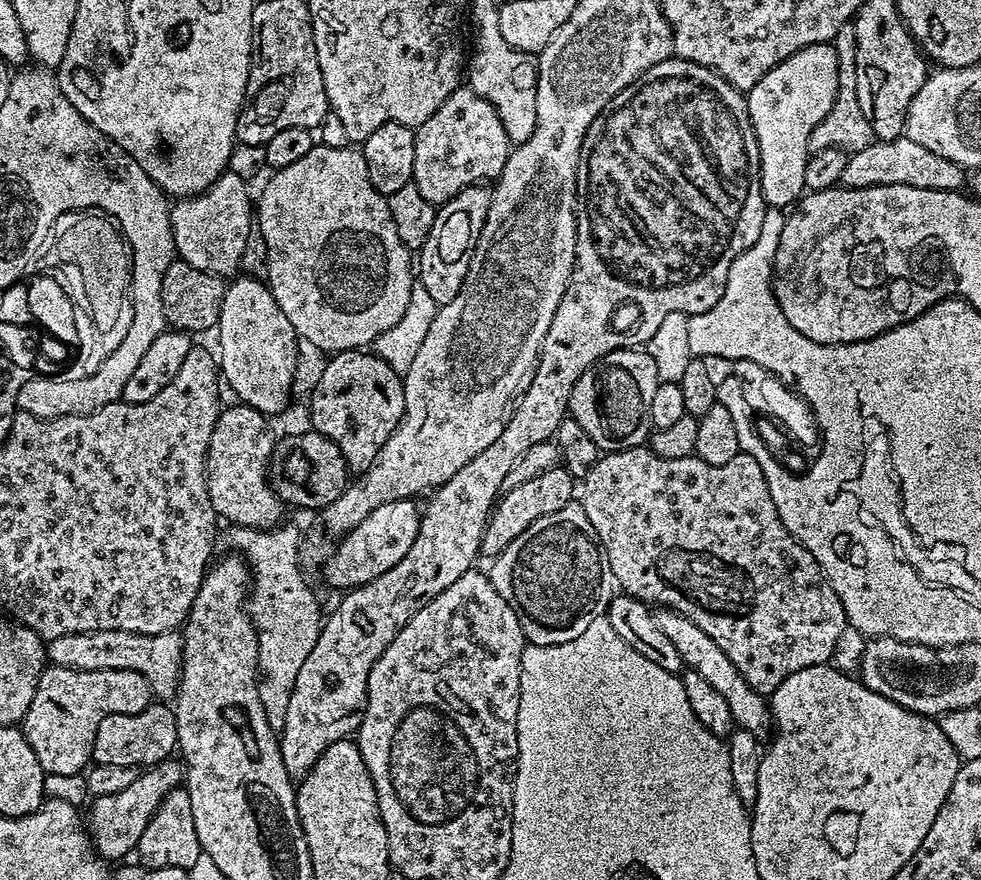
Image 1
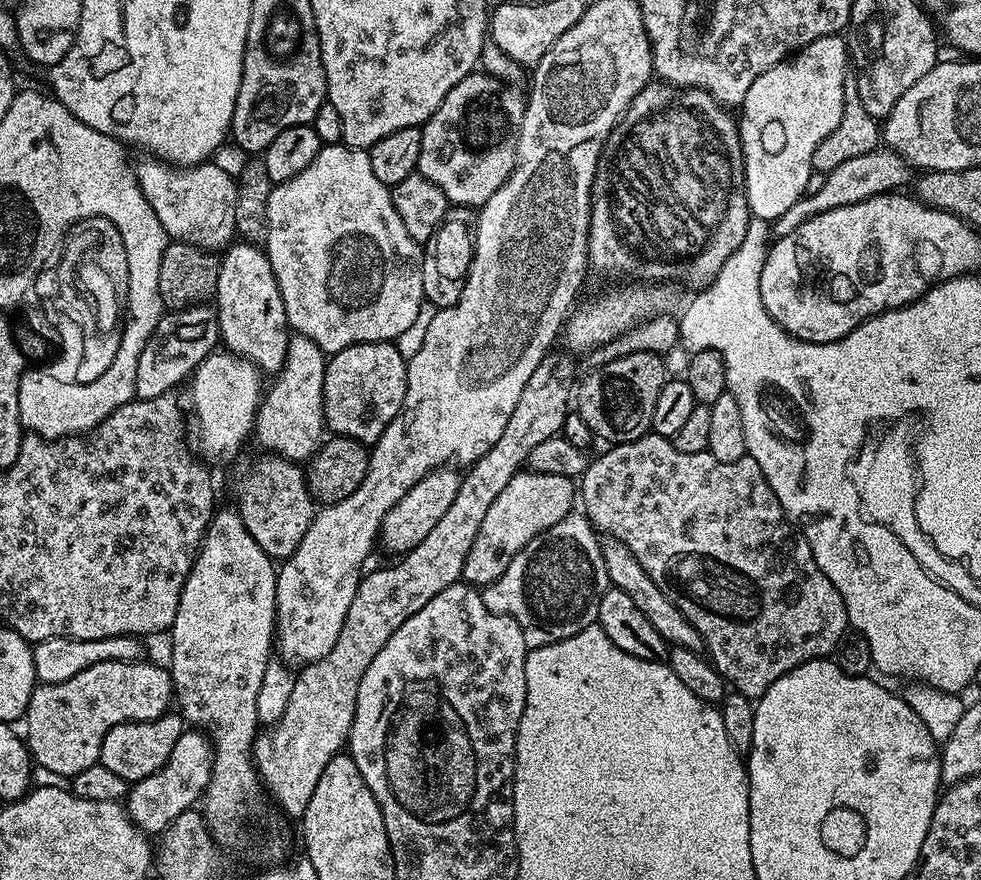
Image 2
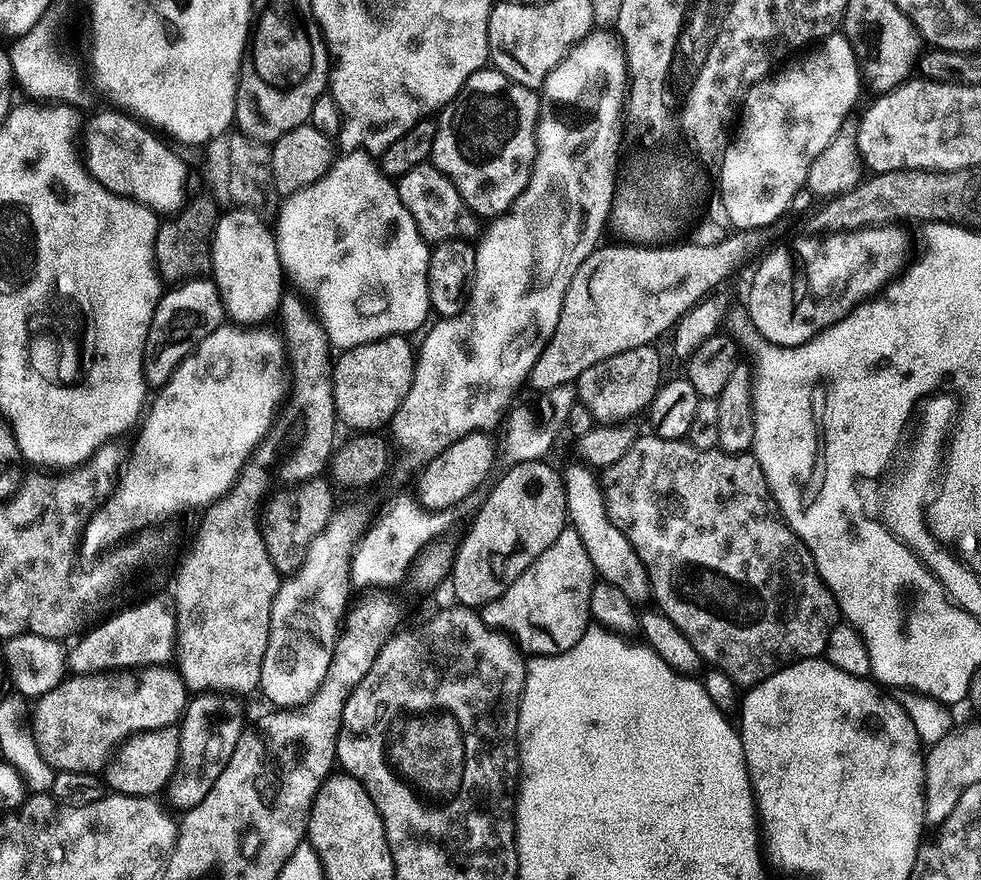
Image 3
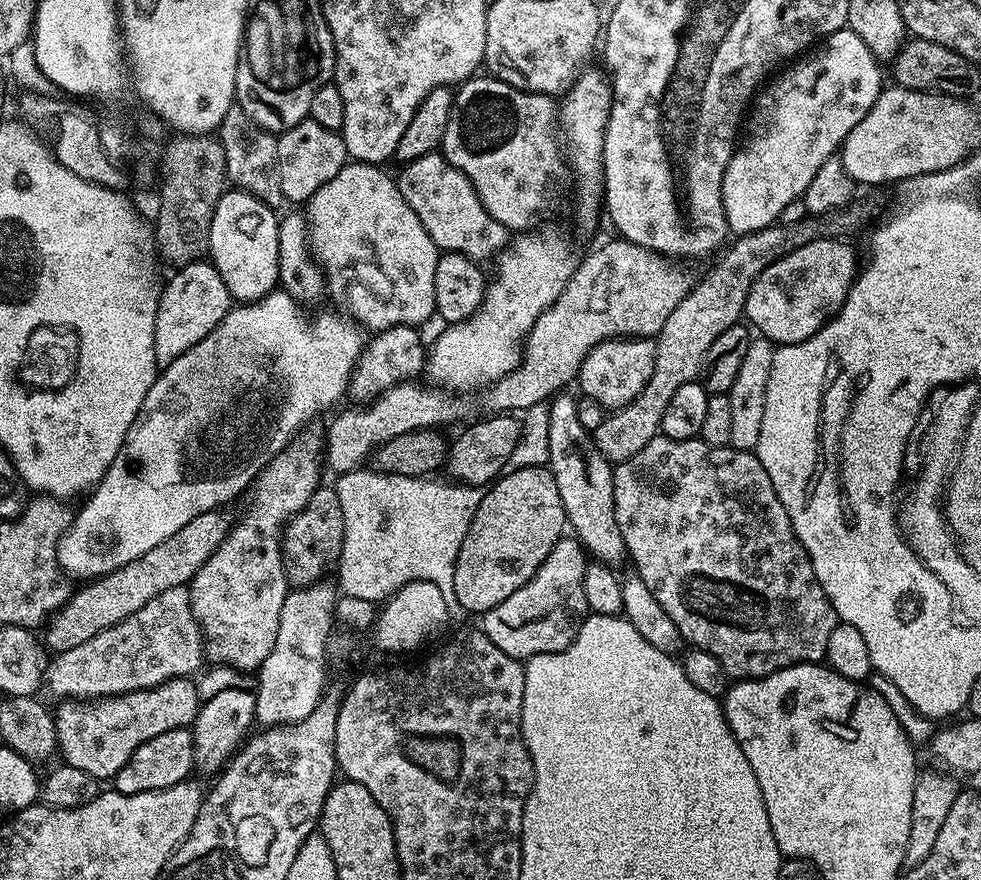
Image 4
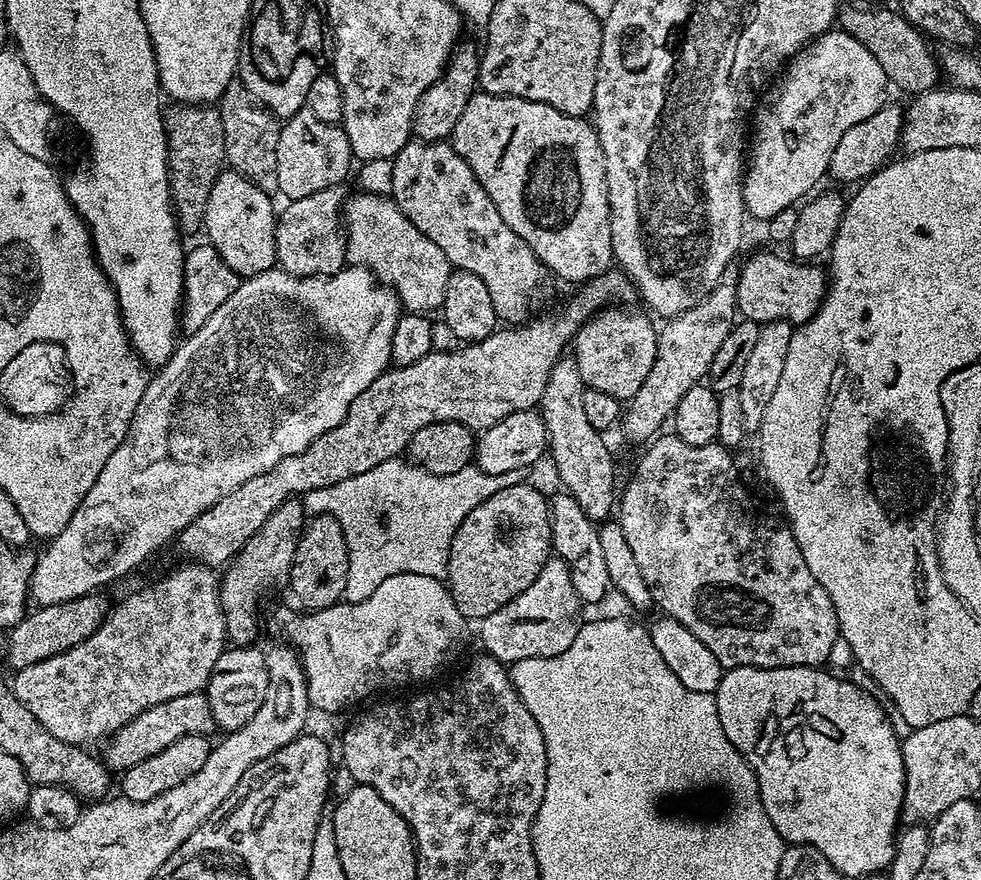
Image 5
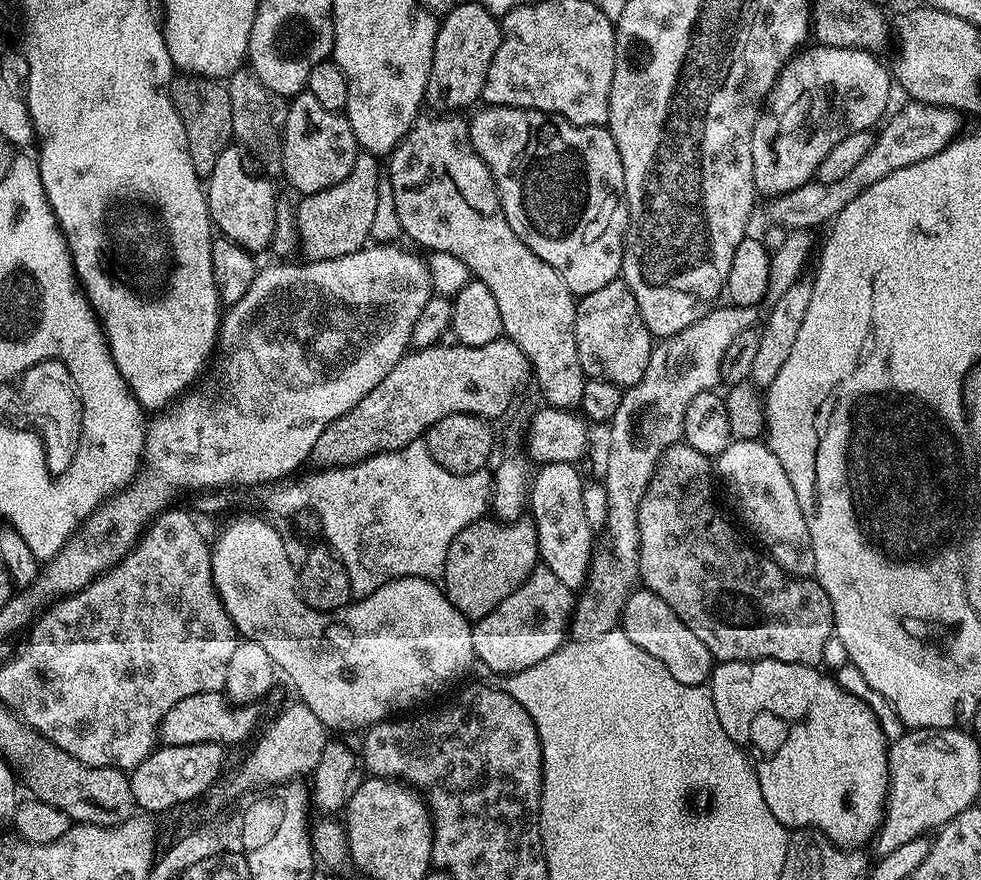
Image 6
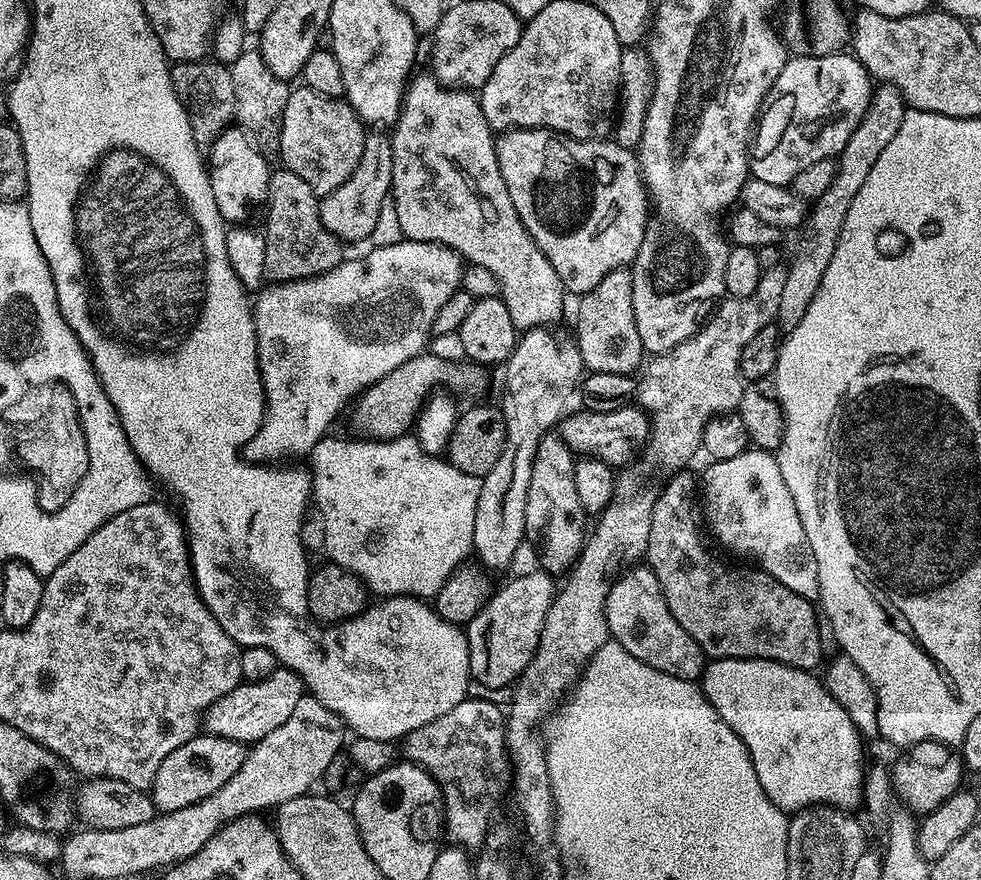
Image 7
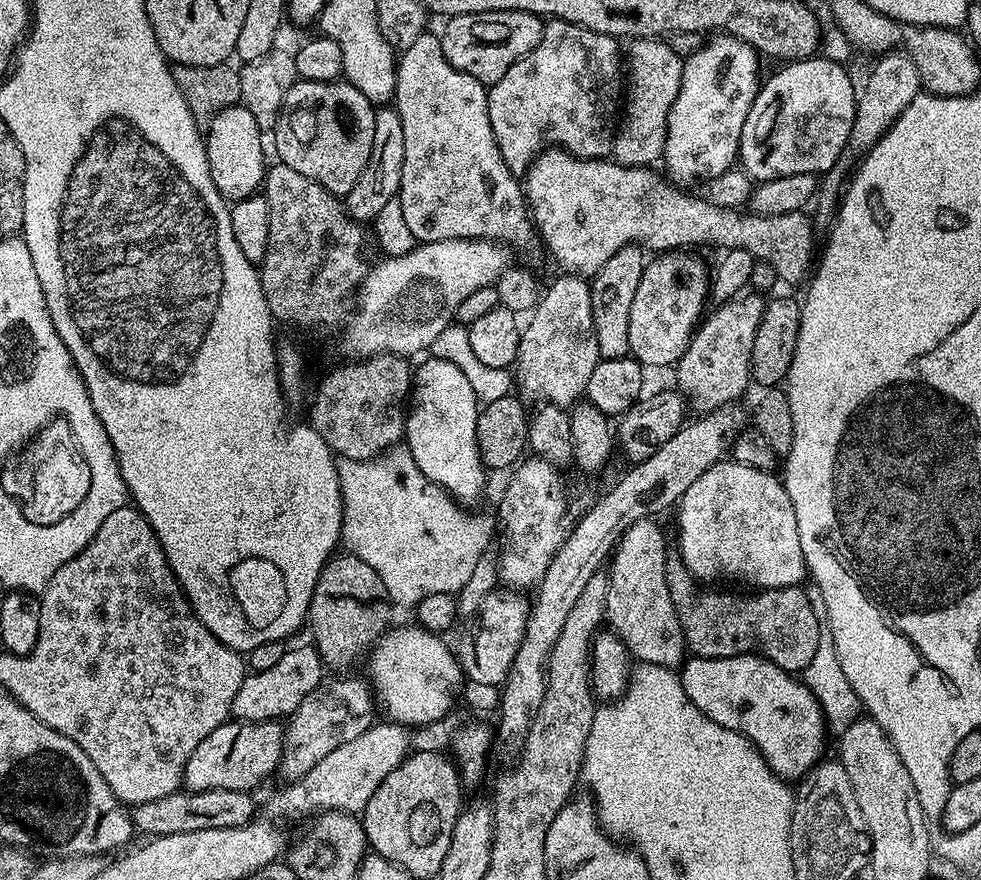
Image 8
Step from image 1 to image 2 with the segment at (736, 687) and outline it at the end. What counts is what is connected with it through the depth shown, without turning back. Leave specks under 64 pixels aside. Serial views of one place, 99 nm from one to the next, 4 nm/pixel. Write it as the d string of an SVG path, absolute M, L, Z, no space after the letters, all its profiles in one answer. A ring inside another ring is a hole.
M608 538L601 543L600 549L602 562L606 562L609 585L628 595L633 600L634 606L638 606L638 610L646 614L650 626L654 626L654 630L658 630L658 634L662 634L662 638L667 640L669 645L686 646L688 650L695 652L700 652L704 648L704 640L698 634L698 630L694 630L694 626L682 614L682 610L678 610L678 606L674 606L674 602L670 602L670 598L666 598L666 594L658 590L654 578L650 578L650 574L642 570L642 562L638 562L638 558L634 558L634 554L630 554L630 550L622 546L622 542Z

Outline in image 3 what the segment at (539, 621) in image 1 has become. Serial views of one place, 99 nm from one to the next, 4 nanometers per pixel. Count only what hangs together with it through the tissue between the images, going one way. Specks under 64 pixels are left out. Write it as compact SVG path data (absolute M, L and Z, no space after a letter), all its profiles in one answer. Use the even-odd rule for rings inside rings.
M565 526L562 534L558 534L558 538L554 538L554 542L550 542L550 546L546 546L546 550L542 550L534 562L530 562L528 569L509 586L506 594L479 609L480 617L486 626L507 632L521 652L532 656L557 656L570 650L570 646L574 646L574 642L578 642L578 638L582 638L590 626L590 594L597 583L598 577L590 562L590 554L586 554L586 546L582 546L582 538L578 538L573 528Z

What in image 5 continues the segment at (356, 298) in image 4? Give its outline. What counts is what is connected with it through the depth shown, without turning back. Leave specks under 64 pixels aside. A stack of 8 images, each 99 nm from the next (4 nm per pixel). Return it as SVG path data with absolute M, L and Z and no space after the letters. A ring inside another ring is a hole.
M363 190L357 196L349 195L344 201L342 220L346 225L348 246L347 263L368 268L379 283L396 293L404 312L432 314L443 309L446 281L453 272L451 262L402 214L391 195L380 195Z

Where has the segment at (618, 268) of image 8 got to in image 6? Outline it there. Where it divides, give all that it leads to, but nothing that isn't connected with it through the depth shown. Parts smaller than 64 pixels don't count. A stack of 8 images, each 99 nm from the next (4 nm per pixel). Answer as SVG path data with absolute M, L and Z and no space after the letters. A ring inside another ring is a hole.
M622 278L606 282L594 294L579 297L576 306L576 341L578 362L590 380L614 382L619 388L634 386L646 374L654 347L651 330L642 322L638 302L630 286Z

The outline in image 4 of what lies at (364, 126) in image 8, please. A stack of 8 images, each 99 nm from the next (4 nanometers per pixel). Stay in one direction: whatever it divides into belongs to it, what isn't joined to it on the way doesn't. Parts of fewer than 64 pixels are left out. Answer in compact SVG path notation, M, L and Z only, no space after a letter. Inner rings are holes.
M303 120L298 122L298 126L279 133L275 173L285 201L293 200L296 203L293 205L303 205L315 192L322 190L322 186L326 186L326 182L330 182L330 178L334 178L349 160L343 135L326 130L326 126L318 126L318 122L313 120Z

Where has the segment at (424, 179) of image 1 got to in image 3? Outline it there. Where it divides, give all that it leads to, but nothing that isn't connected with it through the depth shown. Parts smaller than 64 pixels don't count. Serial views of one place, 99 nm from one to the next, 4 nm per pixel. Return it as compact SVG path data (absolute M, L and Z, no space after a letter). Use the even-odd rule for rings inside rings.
M485 66L470 74L458 90L456 97L445 108L441 108L435 117L436 133L430 162L458 190L465 209L469 213L495 218L522 194L526 182L532 173L532 163L536 157L536 119L540 116L541 97L533 89L515 84L506 74Z

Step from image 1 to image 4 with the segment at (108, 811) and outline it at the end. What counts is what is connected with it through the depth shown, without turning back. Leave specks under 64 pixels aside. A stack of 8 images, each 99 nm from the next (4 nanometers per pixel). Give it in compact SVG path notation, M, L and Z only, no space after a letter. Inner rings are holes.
M220 688L213 696L205 695L200 709L190 726L194 738L195 767L204 772L216 774L241 747L242 741L249 735L256 719L256 693L248 688Z

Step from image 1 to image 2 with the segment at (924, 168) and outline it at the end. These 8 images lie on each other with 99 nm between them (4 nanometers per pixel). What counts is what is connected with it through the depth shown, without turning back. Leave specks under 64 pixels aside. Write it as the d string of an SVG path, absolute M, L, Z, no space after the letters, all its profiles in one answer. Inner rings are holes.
M877 146L870 154L858 154L858 158L850 158L842 162L842 166L834 166L824 177L822 187L814 194L801 196L786 214L771 221L770 232L773 237L779 238L786 234L794 234L802 222L822 214L826 210L834 210L838 206L854 206L854 202L862 202L871 196L881 196L883 192L904 190L913 183L914 169L903 156L892 151L887 146Z

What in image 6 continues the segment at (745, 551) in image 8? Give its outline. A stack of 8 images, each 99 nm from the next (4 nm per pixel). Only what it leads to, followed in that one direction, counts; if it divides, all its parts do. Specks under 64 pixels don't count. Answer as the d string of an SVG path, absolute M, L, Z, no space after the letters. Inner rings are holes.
M763 439L733 440L722 450L720 456L715 457L714 472L722 483L728 487L740 516L760 535L765 544L767 555L776 561L777 566L790 576L808 578L815 573L814 546L810 542L810 530L806 526L806 518L802 514L802 506L798 506L798 494L794 494L794 486L790 486L790 478L786 478L786 470L782 470L782 462L772 453Z

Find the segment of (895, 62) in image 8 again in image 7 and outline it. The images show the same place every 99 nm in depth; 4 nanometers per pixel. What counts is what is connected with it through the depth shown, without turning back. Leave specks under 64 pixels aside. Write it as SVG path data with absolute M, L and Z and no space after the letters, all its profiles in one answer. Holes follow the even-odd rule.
M880 84L873 91L866 114L862 114L862 122L858 122L854 134L850 134L850 142L846 142L835 161L836 173L834 182L830 182L830 190L826 190L826 194L818 197L809 207L808 217L795 233L796 245L792 248L792 257L789 260L787 257L786 260L786 287L782 289L782 299L776 315L779 327L784 327L785 333L792 332L794 326L802 322L802 314L810 310L810 302L814 302L814 294L818 294L822 274L826 274L826 266L830 266L830 258L834 258L834 246L838 246L846 210L850 210L854 194L862 190L862 182L866 182L866 174L870 174L874 162L882 158L882 150L886 150L894 134L898 134L905 111L906 105L900 91L893 84Z

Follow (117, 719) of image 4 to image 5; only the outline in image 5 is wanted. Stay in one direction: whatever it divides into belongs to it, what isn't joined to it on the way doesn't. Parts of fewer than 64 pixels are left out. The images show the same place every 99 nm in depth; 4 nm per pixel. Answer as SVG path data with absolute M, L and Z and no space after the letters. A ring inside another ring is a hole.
M204 692L182 694L182 698L170 698L170 702L158 702L158 706L150 706L138 714L126 726L122 726L103 745L102 760L113 773L120 774L130 770L130 766L138 766L146 758L166 750L170 742L178 742L178 738L187 736L208 736L216 728L214 714L210 714L210 702Z

